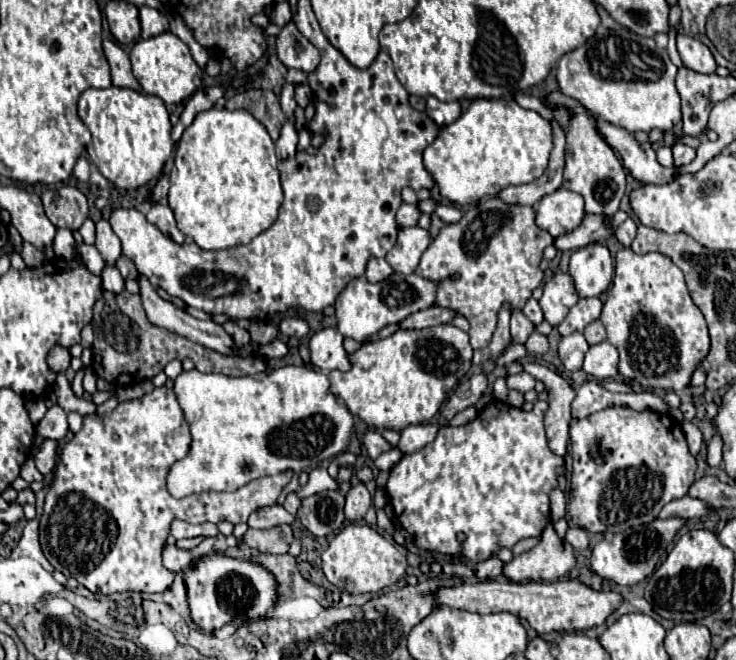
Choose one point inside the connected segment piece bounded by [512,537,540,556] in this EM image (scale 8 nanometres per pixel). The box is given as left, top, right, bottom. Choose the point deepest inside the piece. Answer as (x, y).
(524, 545)

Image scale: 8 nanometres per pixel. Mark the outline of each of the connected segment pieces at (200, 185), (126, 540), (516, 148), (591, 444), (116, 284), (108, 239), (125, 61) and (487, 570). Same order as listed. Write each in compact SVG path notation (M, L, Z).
M211 108L207 112L201 112L195 116L193 124L189 128L185 128L179 148L175 150L175 170L171 172L171 188L169 188L169 206L177 218L177 228L189 236L193 242L199 244L199 248L203 250L227 250L239 244L249 244L255 236L259 236L261 232L265 232L267 228L271 228L271 224L275 222L275 216L281 208L283 202L283 188L281 188L281 180L279 180L279 170L277 170L277 156L275 156L275 146L273 140L269 138L265 126L261 122L257 122L247 110L225 110L225 108Z
M161 386L161 388L155 388L153 392L137 398L137 400L129 400L129 402L121 402L111 414L105 414L105 416L99 416L99 414L89 414L85 416L85 422L83 422L83 428L73 436L71 442L67 442L59 454L59 462L57 462L57 468L55 468L55 476L53 476L53 482L51 482L51 488L47 492L47 498L45 498L45 510L41 514L41 526L39 526L39 536L41 536L41 548L43 548L43 554L45 558L51 562L51 566L59 572L63 572L65 576L71 576L75 578L79 584L83 584L87 590L91 590L93 594L113 594L113 592L165 592L171 588L173 580L175 580L175 572L167 570L163 566L163 550L165 550L165 544L167 544L167 538L169 538L169 528L171 528L171 522L175 518L179 520L185 520L189 524L203 524L203 522L231 522L231 524L239 524L239 522L247 522L249 514L255 512L255 510L261 510L265 506L273 506L281 494L281 490L289 484L289 480L293 478L293 472L287 470L287 472L281 472L281 474L275 474L275 476L265 476L265 478L257 478L249 484L245 484L243 488L239 488L237 492L201 492L201 494L193 494L193 496L185 496L181 500L175 500L169 492L167 492L167 468L171 468L171 464L175 464L175 460L183 460L183 456L187 456L187 452L191 450L191 430L187 428L187 420L183 416L183 410L179 408L179 402L173 394L173 388L171 386Z
M479 98L473 100L465 114L459 116L449 126L443 126L439 136L427 150L423 152L423 162L427 170L433 174L441 196L455 202L455 204L471 204L481 200L483 196L497 196L499 190L511 184L529 184L537 180L545 168L553 148L553 126L541 114L533 110L521 108L513 98Z
M611 406L595 412L583 420L571 422L569 454L573 458L573 476L567 512L571 520L583 530L595 532L623 532L631 526L649 524L657 518L659 510L677 498L683 498L689 486L695 482L697 460L687 448L685 434L677 424L677 438L673 436L675 420L667 414L643 410L635 412L627 406Z
M105 266L101 272L101 278L103 278L103 290L115 292L115 294L123 290L123 278L115 266Z
M99 220L97 222L97 240L95 240L95 246L97 246L97 250L101 252L101 256L103 256L103 260L107 264L117 262L117 258L121 256L121 240L113 232L109 220Z
M105 38L103 40L103 50L105 50L105 56L107 56L109 66L111 66L113 84L121 86L121 88L131 88L131 90L141 92L141 86L139 86L137 78L131 72L129 56L119 48L119 44L115 40L111 40L111 38Z
M491 556L489 560L475 564L473 570L475 570L475 578L479 578L479 580L485 580L487 576L497 578L503 574L503 562L497 556Z

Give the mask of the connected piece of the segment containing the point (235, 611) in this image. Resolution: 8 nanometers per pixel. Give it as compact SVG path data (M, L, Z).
M209 556L187 570L187 592L193 622L203 630L221 628L231 620L245 624L263 618L275 604L275 578L263 566L229 556Z

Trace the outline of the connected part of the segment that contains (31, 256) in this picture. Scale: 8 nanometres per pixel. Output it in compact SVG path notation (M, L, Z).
M21 242L21 256L25 260L25 264L29 268L35 268L35 266L41 266L45 260L43 260L43 252L37 250L37 248L31 248L31 244L27 242Z

